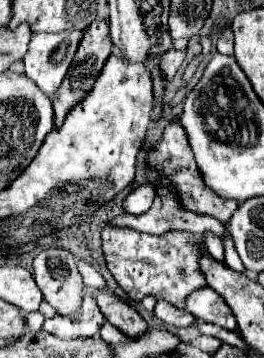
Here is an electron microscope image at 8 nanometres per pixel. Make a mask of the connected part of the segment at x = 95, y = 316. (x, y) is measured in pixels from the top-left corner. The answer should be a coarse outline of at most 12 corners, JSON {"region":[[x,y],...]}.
{"region":[[85,293],[69,317],[57,315],[43,331],[61,339],[95,337],[105,317]]}

